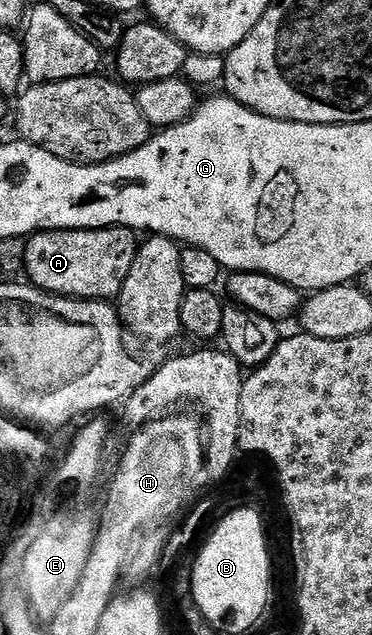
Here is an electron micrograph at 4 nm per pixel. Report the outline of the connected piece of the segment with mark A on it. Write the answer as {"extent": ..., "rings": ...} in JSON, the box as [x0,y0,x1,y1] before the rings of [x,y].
{"extent":[24,225,140,302],"rings":[[[113,225],[107,229],[56,229],[33,234],[26,242],[26,267],[24,270],[29,284],[45,293],[55,293],[58,297],[75,297],[77,301],[109,301],[113,302],[124,287],[124,279],[128,279],[128,271],[132,271],[132,259],[136,259],[136,251],[140,237],[135,230]]]}

